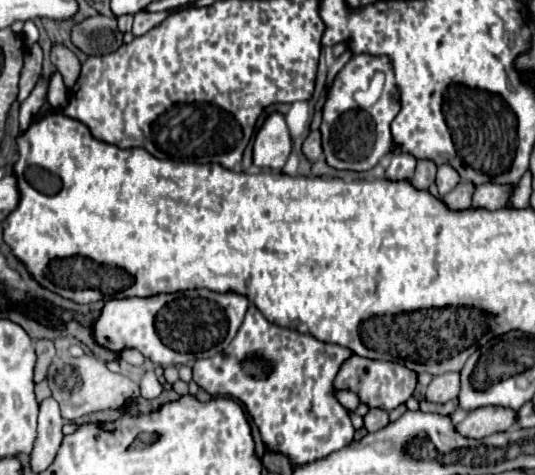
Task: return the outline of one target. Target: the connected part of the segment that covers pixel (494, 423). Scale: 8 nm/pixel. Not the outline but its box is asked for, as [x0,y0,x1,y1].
[456,407,518,439]

